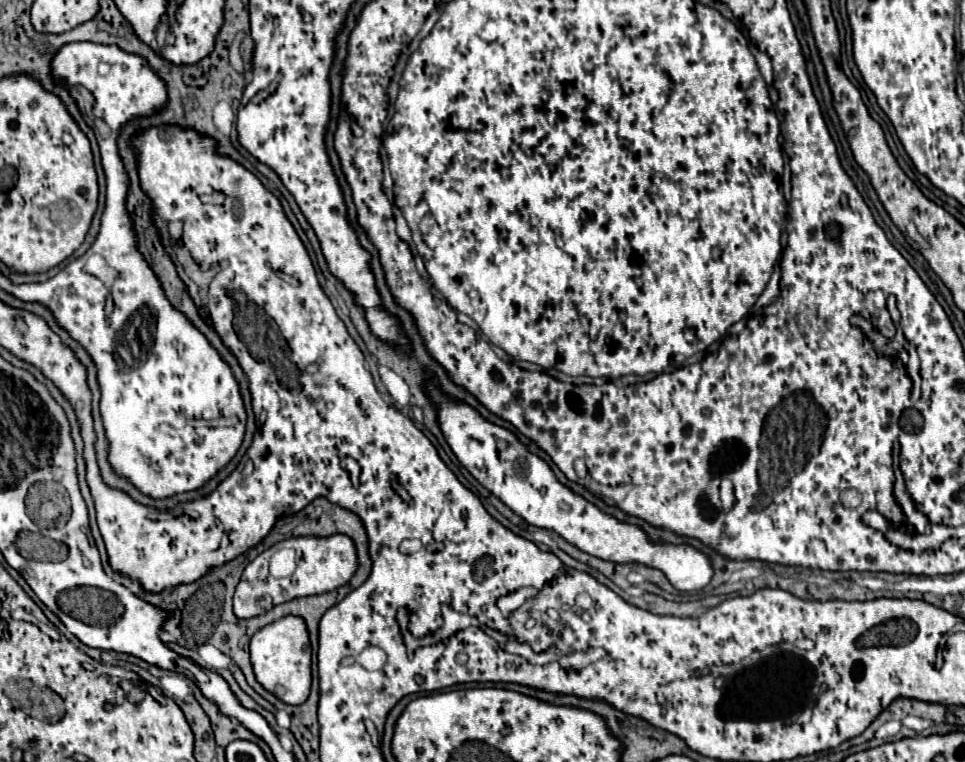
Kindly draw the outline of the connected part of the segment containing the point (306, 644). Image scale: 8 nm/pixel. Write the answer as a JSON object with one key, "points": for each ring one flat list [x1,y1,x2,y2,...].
{"points":[[288,615,282,617,260,631,250,639,250,663,258,683,276,695,282,703,302,705,310,695,312,671,310,671,310,641,304,619]]}

